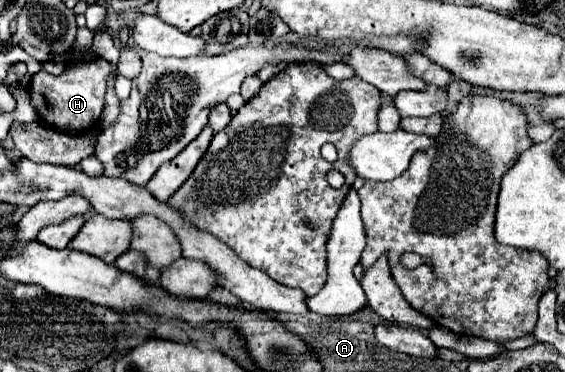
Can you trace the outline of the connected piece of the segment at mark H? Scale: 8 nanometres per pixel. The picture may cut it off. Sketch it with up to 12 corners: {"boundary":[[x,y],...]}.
{"boundary":[[102,57],[36,73],[38,119],[82,133],[96,127],[116,67]]}

